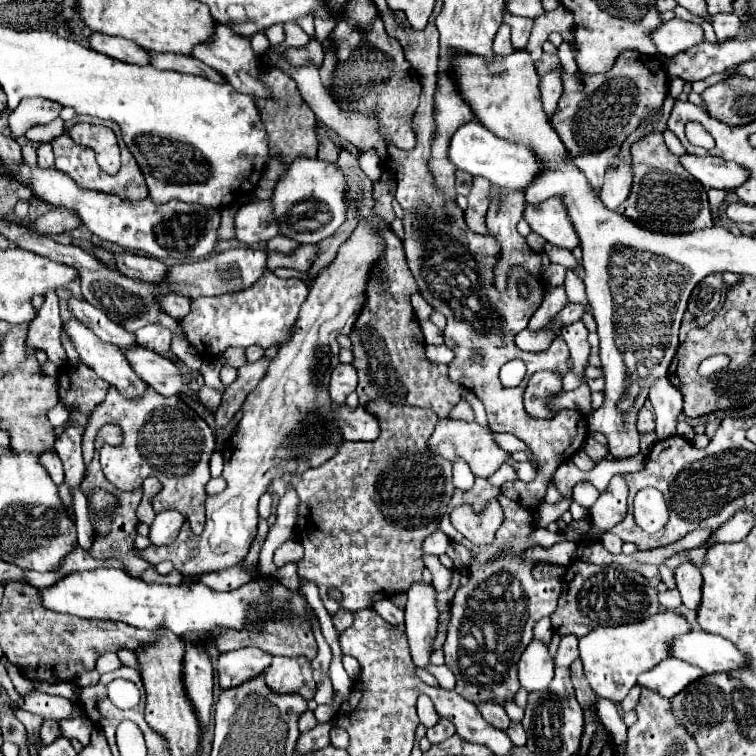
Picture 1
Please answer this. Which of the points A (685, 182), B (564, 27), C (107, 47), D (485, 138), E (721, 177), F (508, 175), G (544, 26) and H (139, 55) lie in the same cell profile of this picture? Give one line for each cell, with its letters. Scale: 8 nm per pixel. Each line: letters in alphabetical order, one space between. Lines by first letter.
A
B G
C H
D F
E

